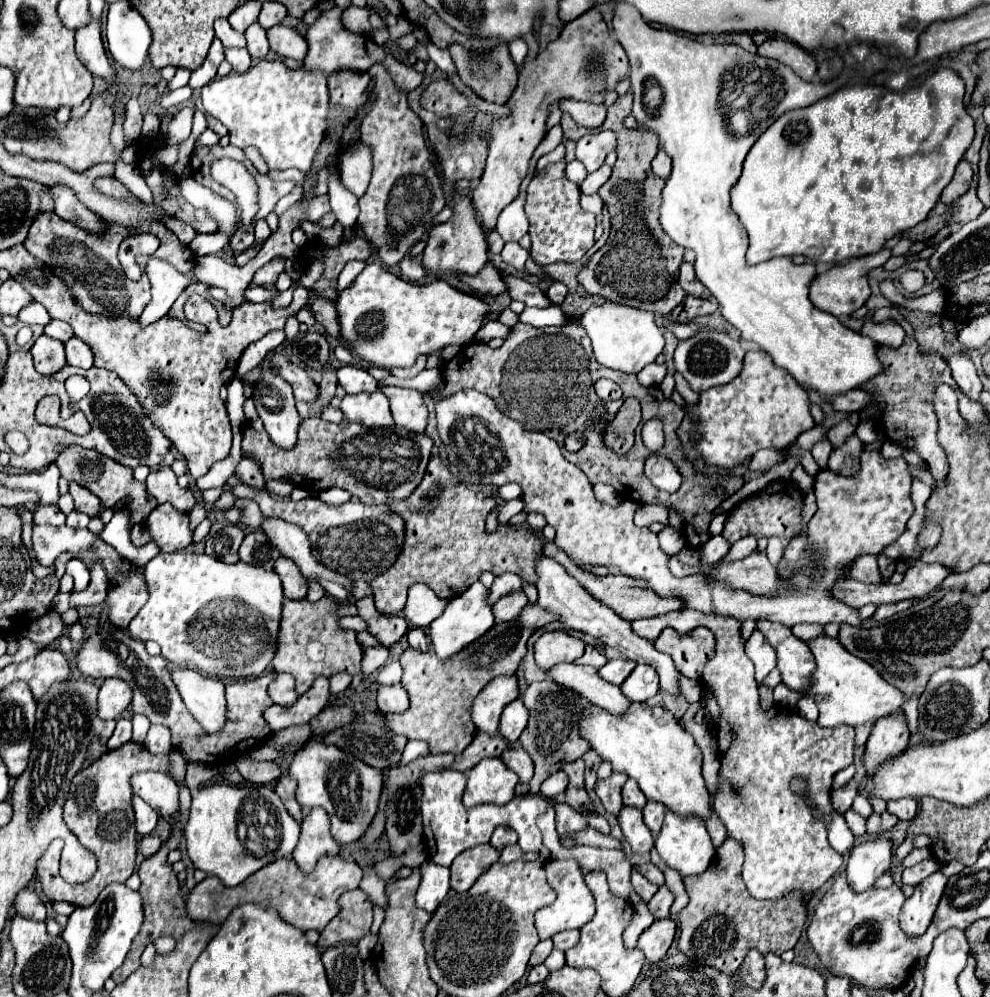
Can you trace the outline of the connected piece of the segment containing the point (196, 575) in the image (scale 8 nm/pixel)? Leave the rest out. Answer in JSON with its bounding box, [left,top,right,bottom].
[128,551,284,679]

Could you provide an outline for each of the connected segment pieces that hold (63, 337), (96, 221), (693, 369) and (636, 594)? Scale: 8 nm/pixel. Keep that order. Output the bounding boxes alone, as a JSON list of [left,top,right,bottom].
[[44,319,74,343],[50,185,104,235],[674,331,744,393],[544,541,684,621]]

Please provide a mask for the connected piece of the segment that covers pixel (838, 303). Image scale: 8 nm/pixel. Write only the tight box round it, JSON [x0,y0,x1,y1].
[810,249,890,317]

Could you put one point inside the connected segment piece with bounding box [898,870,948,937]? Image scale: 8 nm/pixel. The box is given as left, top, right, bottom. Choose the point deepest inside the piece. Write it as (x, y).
(917, 911)

